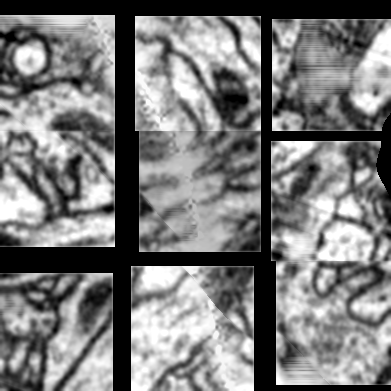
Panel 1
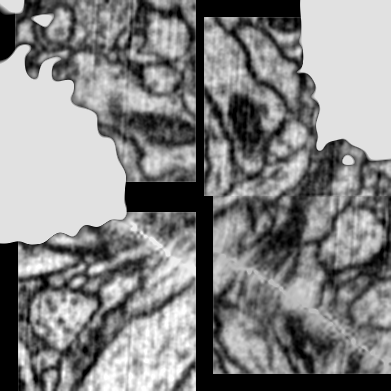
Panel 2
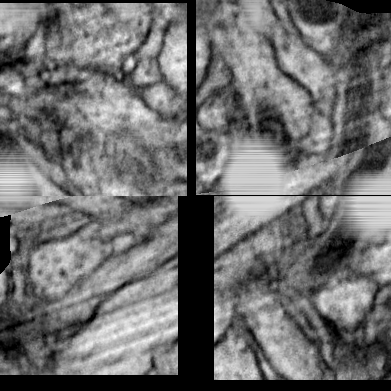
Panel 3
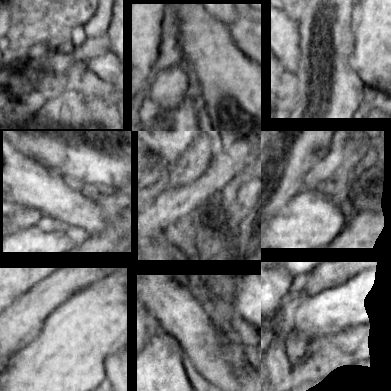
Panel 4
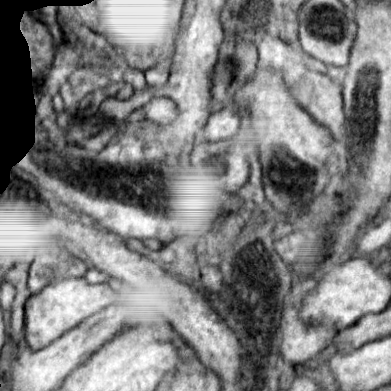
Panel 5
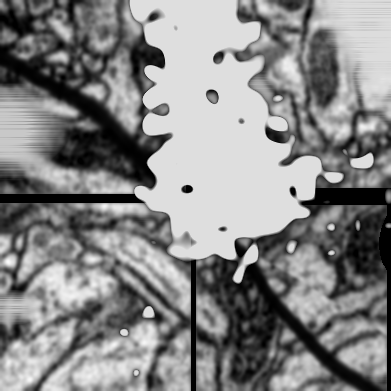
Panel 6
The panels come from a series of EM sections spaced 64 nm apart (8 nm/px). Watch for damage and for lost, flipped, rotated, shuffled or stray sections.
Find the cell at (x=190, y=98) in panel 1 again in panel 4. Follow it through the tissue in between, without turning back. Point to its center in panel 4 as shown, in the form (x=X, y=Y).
(x=191, y=166)

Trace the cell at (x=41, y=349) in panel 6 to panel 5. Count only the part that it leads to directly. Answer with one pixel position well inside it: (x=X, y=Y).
(x=37, y=374)

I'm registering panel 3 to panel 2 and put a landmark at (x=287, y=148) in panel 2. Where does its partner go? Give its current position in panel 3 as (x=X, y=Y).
(x=307, y=141)

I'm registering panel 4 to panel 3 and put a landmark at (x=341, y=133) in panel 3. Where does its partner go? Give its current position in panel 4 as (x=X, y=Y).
(x=305, y=88)

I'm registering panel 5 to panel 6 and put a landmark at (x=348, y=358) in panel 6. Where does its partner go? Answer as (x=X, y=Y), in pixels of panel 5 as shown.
(x=375, y=353)

